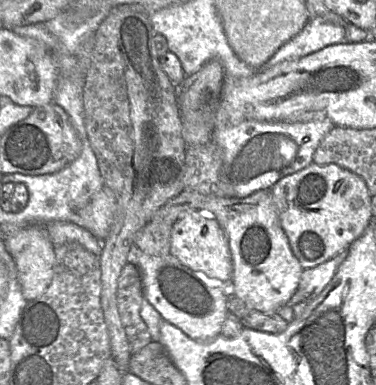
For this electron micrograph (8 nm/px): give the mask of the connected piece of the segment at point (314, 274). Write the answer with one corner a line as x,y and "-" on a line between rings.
348,247
318,266
304,269
298,289
291,298
289,305
294,306
302,300
311,301
317,297
332,280
347,255

